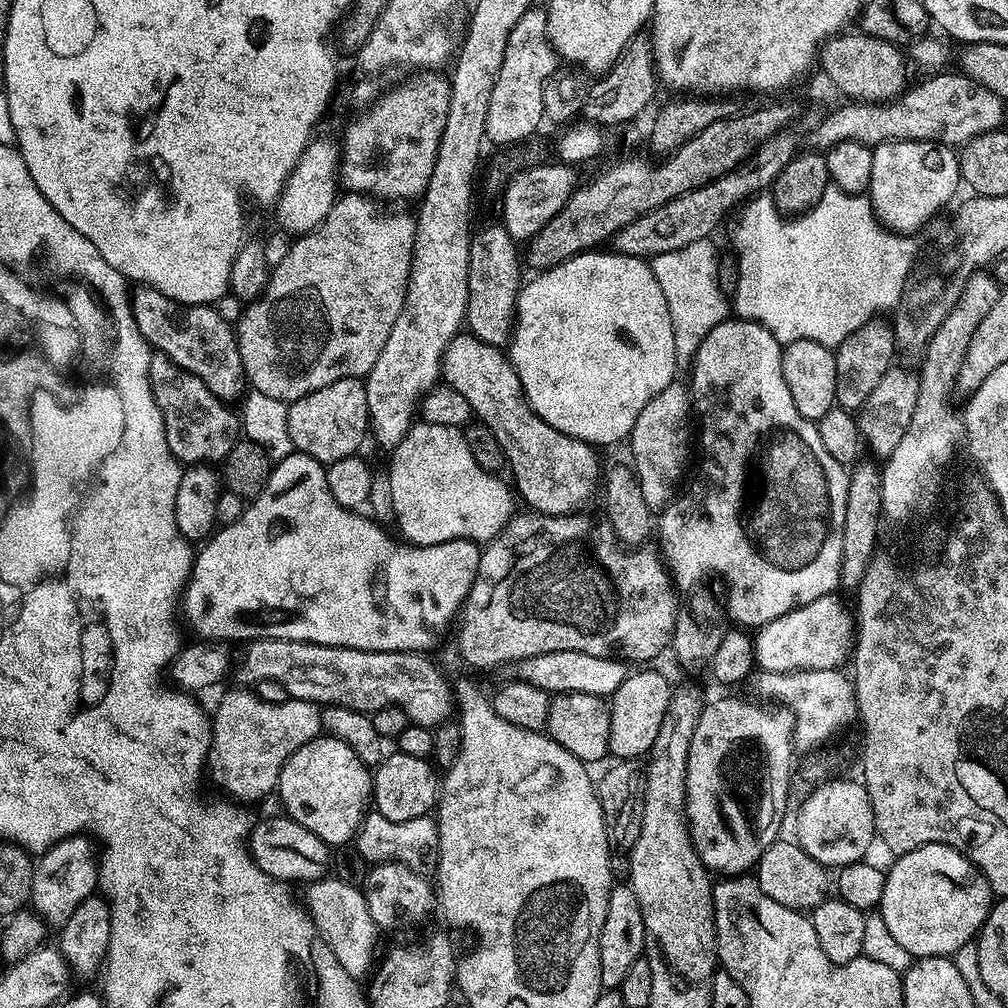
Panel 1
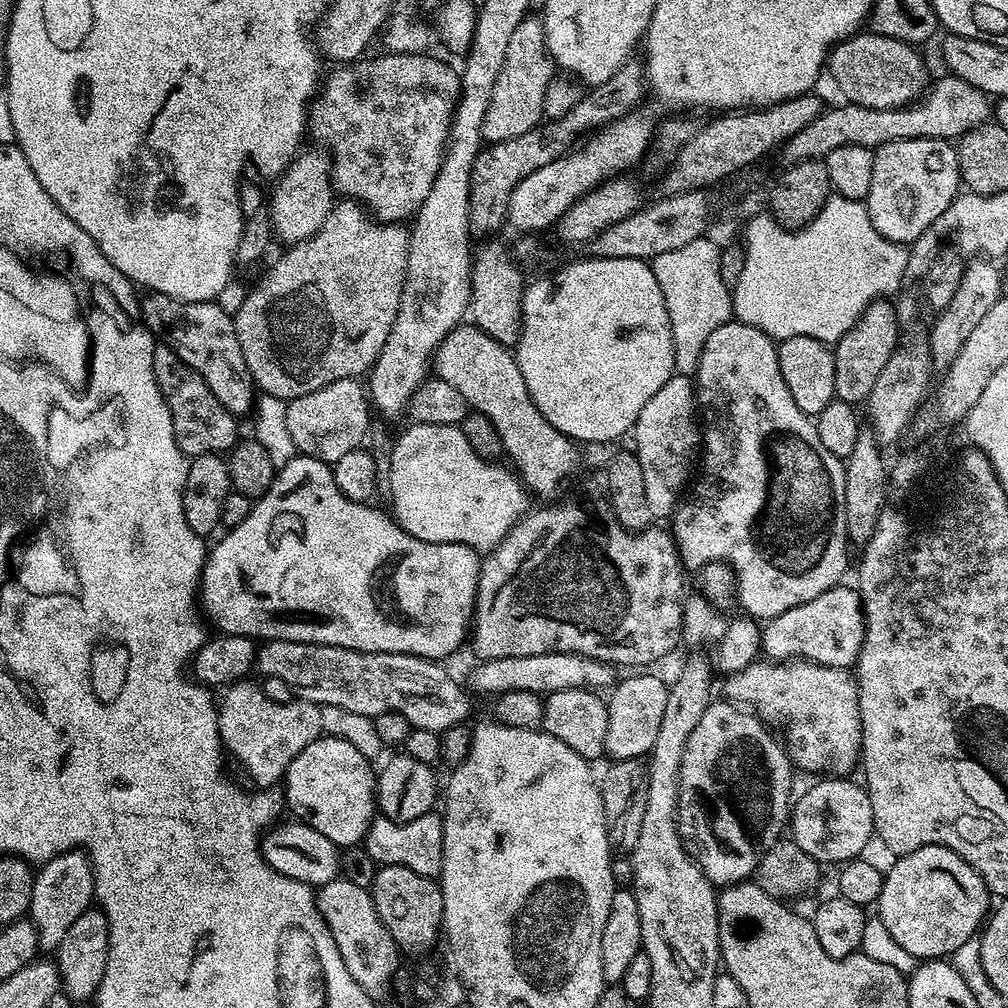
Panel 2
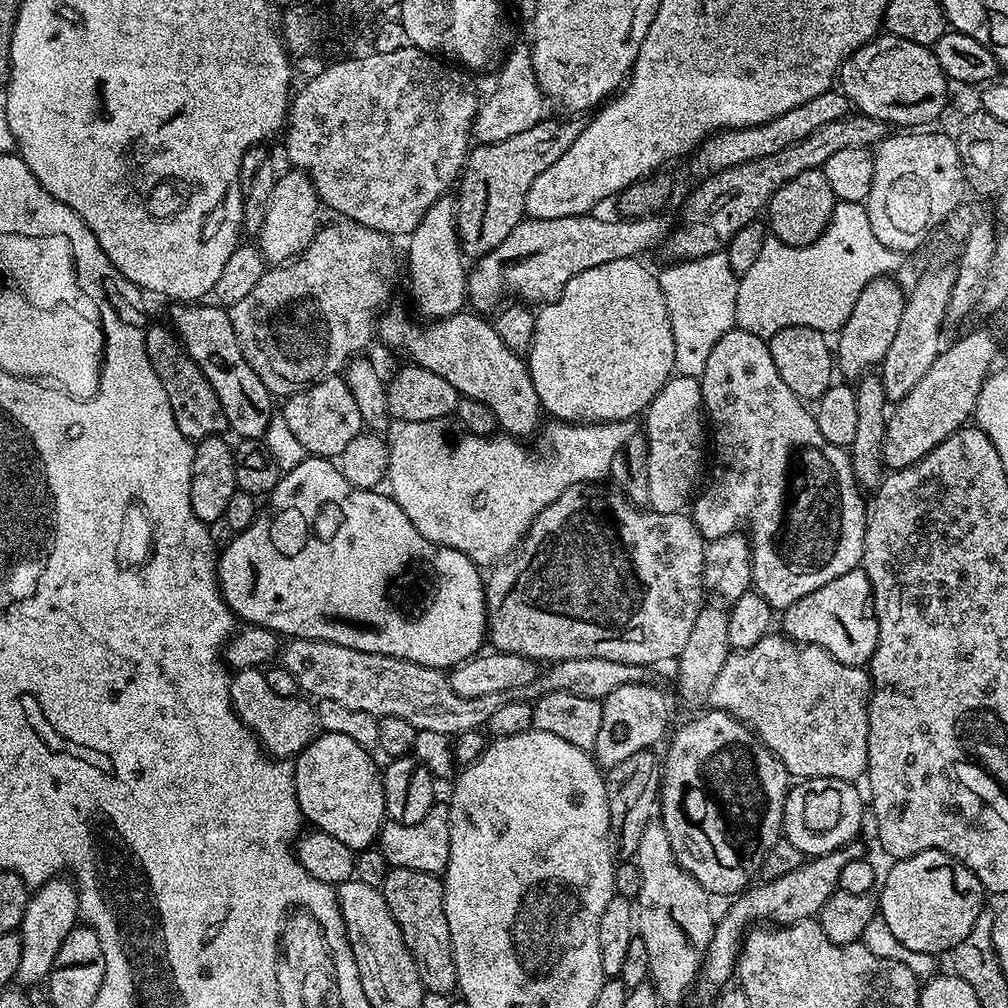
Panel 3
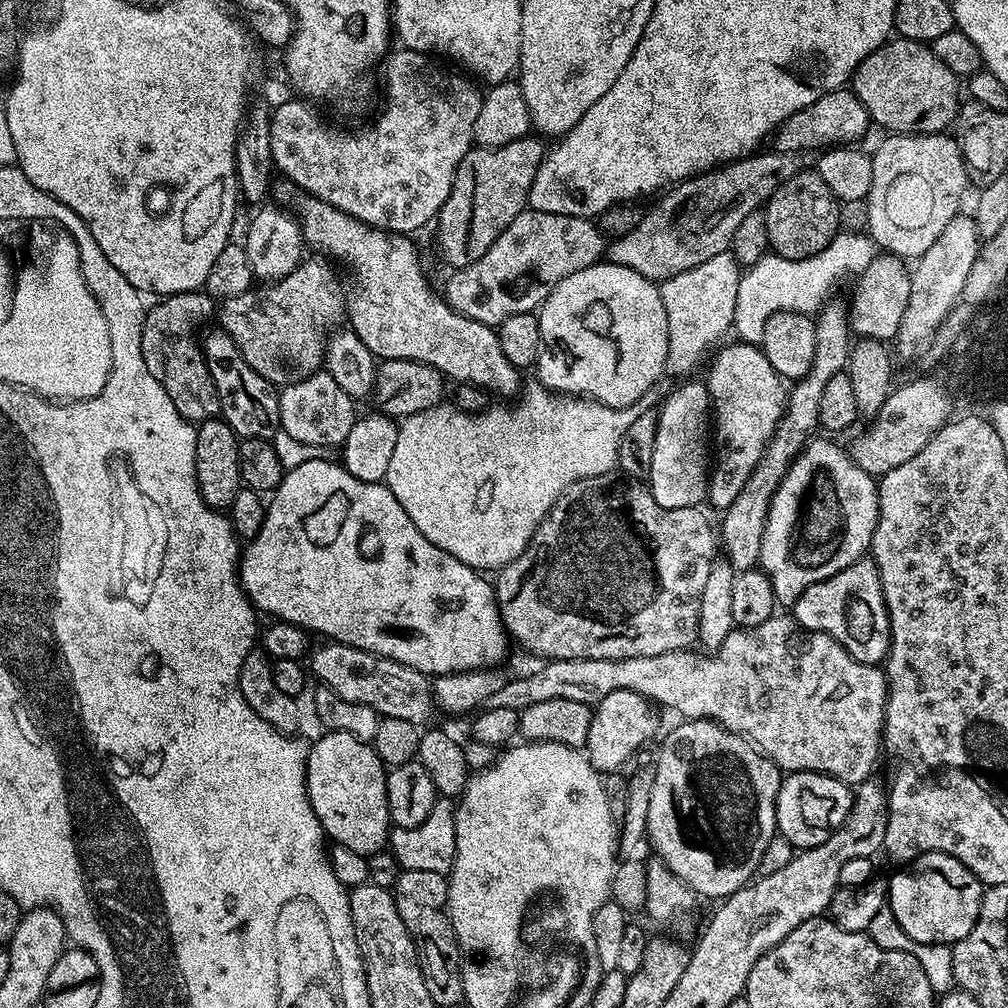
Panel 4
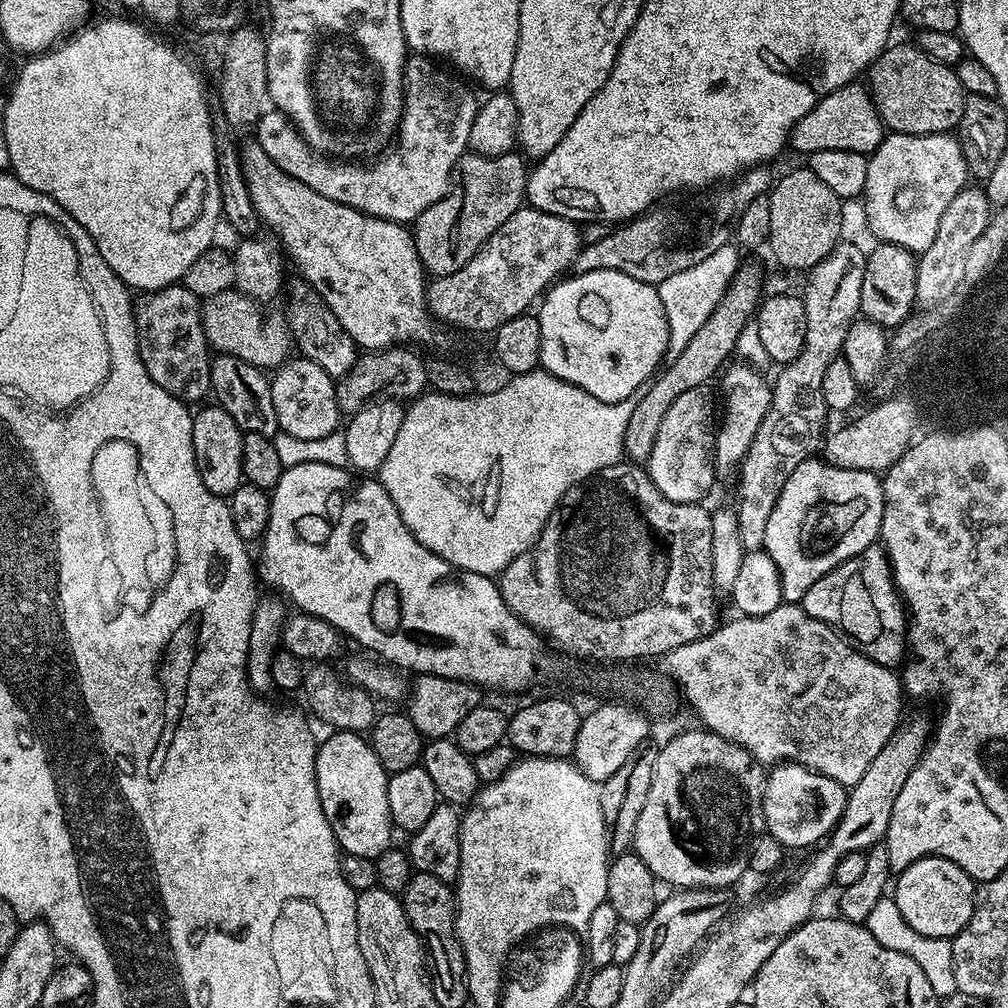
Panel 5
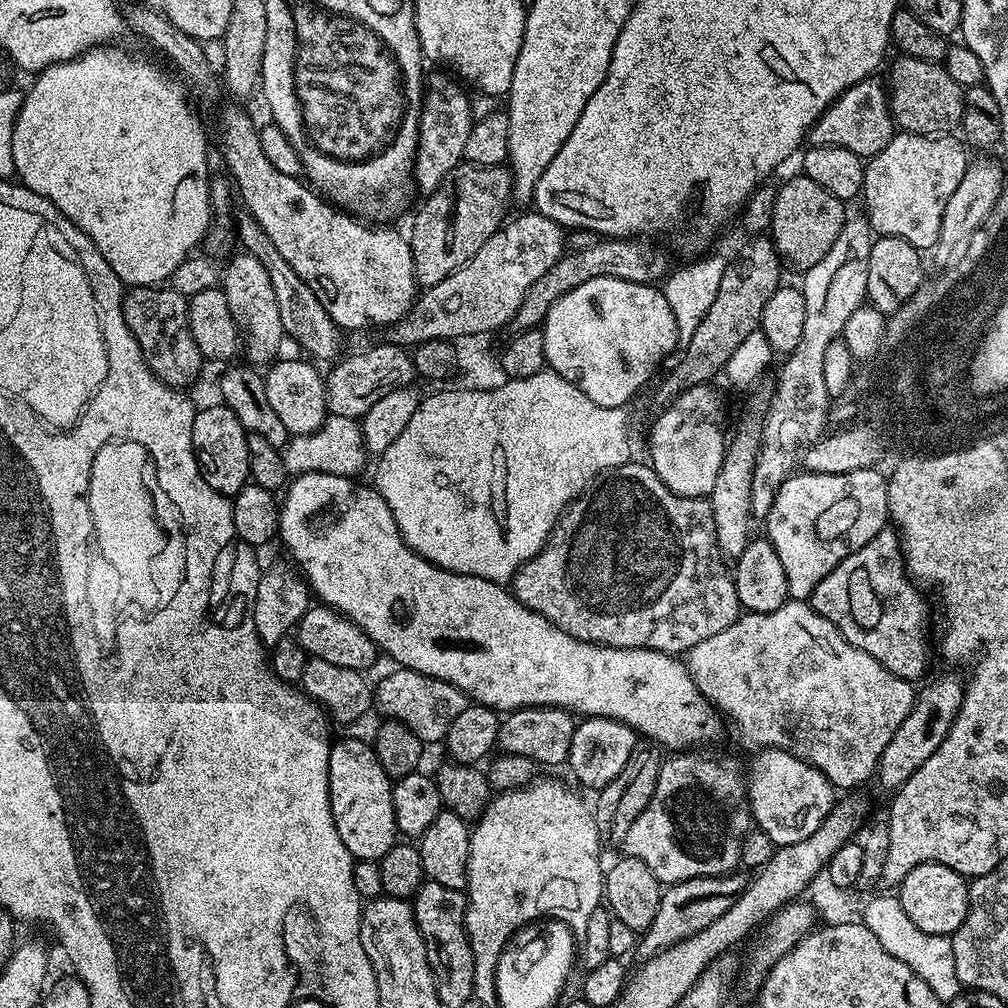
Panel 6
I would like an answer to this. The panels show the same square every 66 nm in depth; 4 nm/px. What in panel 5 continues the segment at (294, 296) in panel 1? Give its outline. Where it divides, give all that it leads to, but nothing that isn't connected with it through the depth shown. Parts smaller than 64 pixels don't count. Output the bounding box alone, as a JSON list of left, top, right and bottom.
[200,287,294,370]

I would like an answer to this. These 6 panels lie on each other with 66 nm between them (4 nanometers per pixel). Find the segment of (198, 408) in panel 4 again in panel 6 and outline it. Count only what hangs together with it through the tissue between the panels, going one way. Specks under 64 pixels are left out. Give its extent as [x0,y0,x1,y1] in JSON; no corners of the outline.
[122,286,206,390]

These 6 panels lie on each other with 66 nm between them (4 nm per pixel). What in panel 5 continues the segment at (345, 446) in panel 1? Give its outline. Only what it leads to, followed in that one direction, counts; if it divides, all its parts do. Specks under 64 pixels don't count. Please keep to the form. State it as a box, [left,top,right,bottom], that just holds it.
[270,358,342,440]

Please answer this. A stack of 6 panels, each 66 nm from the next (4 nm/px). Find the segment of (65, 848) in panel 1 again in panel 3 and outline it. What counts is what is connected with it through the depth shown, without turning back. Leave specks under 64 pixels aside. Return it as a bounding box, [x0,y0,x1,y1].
[16,878,80,984]

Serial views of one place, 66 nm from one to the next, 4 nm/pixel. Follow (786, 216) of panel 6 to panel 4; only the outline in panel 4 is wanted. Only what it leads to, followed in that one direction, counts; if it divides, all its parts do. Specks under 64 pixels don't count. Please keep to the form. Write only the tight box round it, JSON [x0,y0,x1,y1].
[762,170,842,260]

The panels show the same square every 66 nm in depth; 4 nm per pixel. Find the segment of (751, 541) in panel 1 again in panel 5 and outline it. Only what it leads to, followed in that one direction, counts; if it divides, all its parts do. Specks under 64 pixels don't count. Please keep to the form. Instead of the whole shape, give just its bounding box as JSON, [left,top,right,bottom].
[712,362,884,604]

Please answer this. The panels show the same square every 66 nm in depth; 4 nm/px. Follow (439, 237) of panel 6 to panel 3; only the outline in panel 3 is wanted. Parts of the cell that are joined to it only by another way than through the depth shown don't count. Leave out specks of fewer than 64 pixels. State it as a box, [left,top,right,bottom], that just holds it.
[455,118,585,258]

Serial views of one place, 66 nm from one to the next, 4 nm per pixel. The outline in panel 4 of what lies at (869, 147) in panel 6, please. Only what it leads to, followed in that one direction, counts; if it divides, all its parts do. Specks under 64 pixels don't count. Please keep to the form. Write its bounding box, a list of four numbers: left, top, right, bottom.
[770,86,870,154]

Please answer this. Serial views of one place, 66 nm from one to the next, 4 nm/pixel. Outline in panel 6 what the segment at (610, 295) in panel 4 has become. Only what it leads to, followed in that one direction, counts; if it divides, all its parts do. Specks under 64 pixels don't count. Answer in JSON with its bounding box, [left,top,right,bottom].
[542,278,678,408]

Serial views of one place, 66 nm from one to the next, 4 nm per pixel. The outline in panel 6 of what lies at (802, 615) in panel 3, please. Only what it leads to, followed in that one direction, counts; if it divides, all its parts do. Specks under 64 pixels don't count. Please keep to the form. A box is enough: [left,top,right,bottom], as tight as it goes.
[810,526,928,682]

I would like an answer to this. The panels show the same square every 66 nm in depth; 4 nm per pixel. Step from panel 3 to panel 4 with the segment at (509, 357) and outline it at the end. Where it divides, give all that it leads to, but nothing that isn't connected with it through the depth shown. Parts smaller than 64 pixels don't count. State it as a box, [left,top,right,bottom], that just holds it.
[274,182,522,398]

